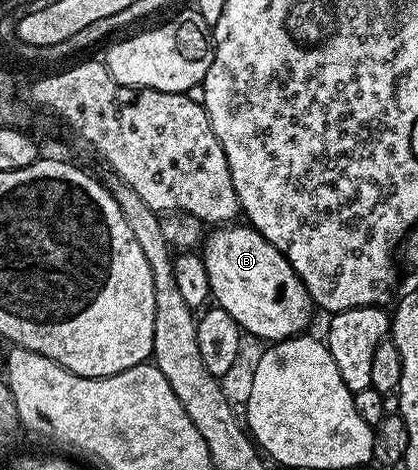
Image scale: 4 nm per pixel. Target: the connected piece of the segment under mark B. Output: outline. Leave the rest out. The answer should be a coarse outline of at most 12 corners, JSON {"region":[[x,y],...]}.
{"region":[[249,224],[215,228],[211,298],[268,344],[302,335],[313,303]]}

